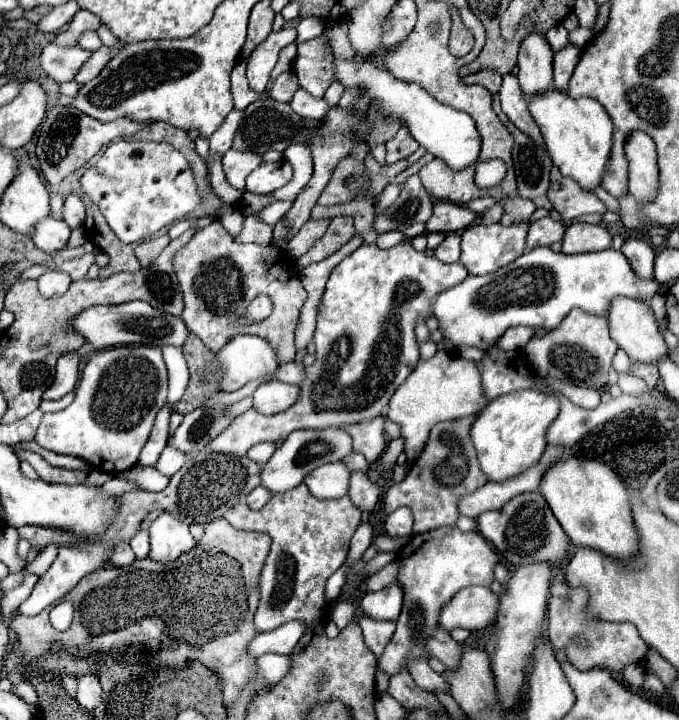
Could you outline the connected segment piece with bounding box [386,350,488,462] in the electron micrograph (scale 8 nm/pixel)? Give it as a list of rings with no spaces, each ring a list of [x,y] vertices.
[[[438,350],[434,358],[420,360],[418,366],[410,372],[406,382],[396,388],[388,404],[388,418],[402,426],[402,438],[406,440],[406,456],[408,462],[414,462],[418,454],[424,450],[432,426],[446,420],[456,420],[464,416],[478,414],[488,404],[480,386],[480,370],[476,370],[476,362],[460,358],[458,354]]]

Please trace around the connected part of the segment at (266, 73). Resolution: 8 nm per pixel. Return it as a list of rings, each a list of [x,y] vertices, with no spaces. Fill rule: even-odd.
[[[282,28],[280,32],[272,32],[248,58],[248,82],[256,92],[266,90],[266,84],[270,80],[270,72],[276,66],[278,52],[292,44],[296,40],[296,30],[294,28]]]

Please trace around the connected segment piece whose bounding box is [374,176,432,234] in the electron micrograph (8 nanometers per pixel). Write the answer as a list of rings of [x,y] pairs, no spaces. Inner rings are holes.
[[[410,176],[396,202],[386,208],[374,220],[374,230],[378,234],[390,230],[406,230],[416,222],[426,222],[432,216],[432,200],[424,190],[420,176]]]

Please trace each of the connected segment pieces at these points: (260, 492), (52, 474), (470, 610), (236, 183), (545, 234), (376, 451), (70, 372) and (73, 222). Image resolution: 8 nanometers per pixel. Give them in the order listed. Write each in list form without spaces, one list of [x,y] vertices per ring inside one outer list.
[[[264,486],[254,488],[254,490],[248,494],[248,498],[246,498],[246,502],[248,502],[248,506],[250,506],[252,510],[260,510],[268,500],[270,500],[270,492],[268,492]]]
[[[18,452],[18,458],[30,462],[34,466],[34,470],[40,474],[40,478],[46,478],[52,484],[82,484],[86,480],[86,476],[88,476],[86,472],[54,468],[36,452]]]
[[[484,586],[462,588],[440,614],[440,626],[452,632],[454,628],[484,630],[498,618],[500,596]]]
[[[230,148],[226,154],[224,154],[224,172],[226,172],[226,178],[228,182],[234,186],[234,188],[240,188],[244,190],[244,180],[246,176],[260,166],[260,154],[256,152],[240,152],[240,150],[234,150]]]
[[[546,216],[529,224],[526,246],[530,250],[538,246],[550,246],[554,242],[560,242],[562,236],[564,236],[562,222],[556,222],[550,216]]]
[[[384,416],[372,418],[372,422],[342,426],[354,438],[354,452],[362,452],[370,464],[374,464],[386,448],[384,440]]]
[[[74,352],[64,354],[56,366],[56,378],[52,386],[42,394],[42,400],[60,400],[64,394],[72,392],[78,380],[78,364],[80,356]]]
[[[68,194],[66,196],[66,202],[64,202],[64,222],[70,226],[70,228],[78,228],[82,222],[84,222],[84,204],[82,204],[82,198],[78,194]]]

